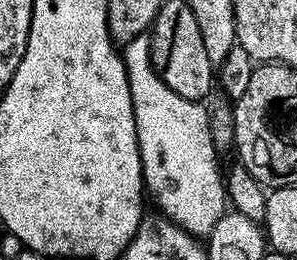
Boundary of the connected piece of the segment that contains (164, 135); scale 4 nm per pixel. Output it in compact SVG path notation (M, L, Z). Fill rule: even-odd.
M143 35L125 42L124 60L128 83L132 91L132 107L136 119L145 192L149 196L150 193L154 196L155 203L162 208L159 209L161 216L169 218L186 233L191 233L193 237L209 238L212 227L216 227L216 223L228 209L224 173L221 168L218 170L220 153L214 147L210 130L211 114L208 109L206 113L205 104L184 99L184 95L176 95L176 91L172 91L172 87L164 83L164 79L158 75L150 62L149 36Z

